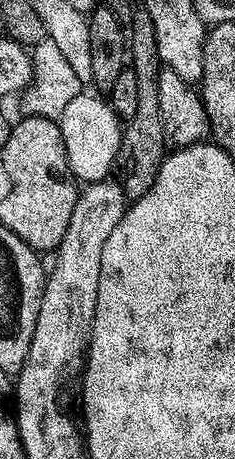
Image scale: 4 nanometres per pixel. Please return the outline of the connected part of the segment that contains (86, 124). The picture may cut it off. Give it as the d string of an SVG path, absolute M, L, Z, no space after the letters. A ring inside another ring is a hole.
M89 92L78 94L58 120L71 172L77 181L84 184L105 181L109 177L108 172L111 169L113 171L117 153L120 151L123 134L121 119L113 112L111 105L103 97L100 98Z

